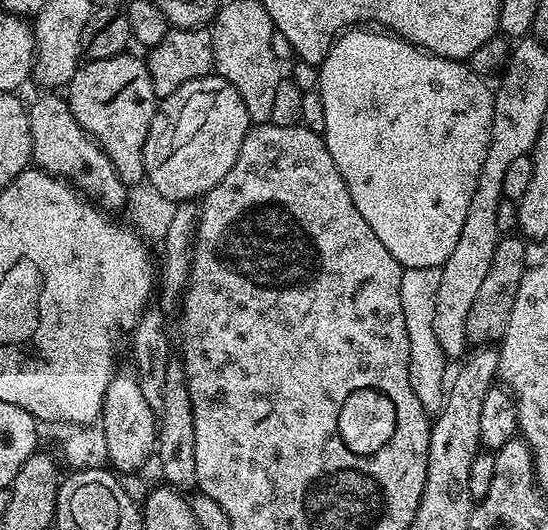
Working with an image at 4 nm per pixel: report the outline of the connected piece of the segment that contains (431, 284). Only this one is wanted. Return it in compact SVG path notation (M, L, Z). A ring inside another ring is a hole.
M405 268L402 274L402 314L406 318L406 334L410 338L410 390L429 414L439 412L446 395L444 363L446 357L438 338L434 338L434 298L438 298L440 268Z

